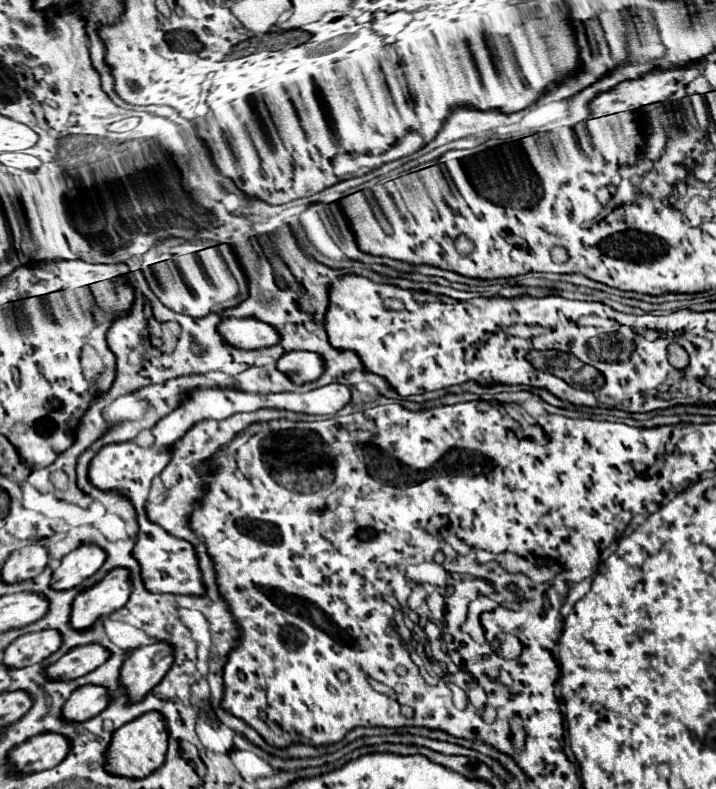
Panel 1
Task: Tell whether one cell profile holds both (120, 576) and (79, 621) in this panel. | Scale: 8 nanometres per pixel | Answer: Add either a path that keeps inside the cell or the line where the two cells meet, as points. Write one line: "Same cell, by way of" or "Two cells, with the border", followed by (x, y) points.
Same cell, by way of (104, 599)

